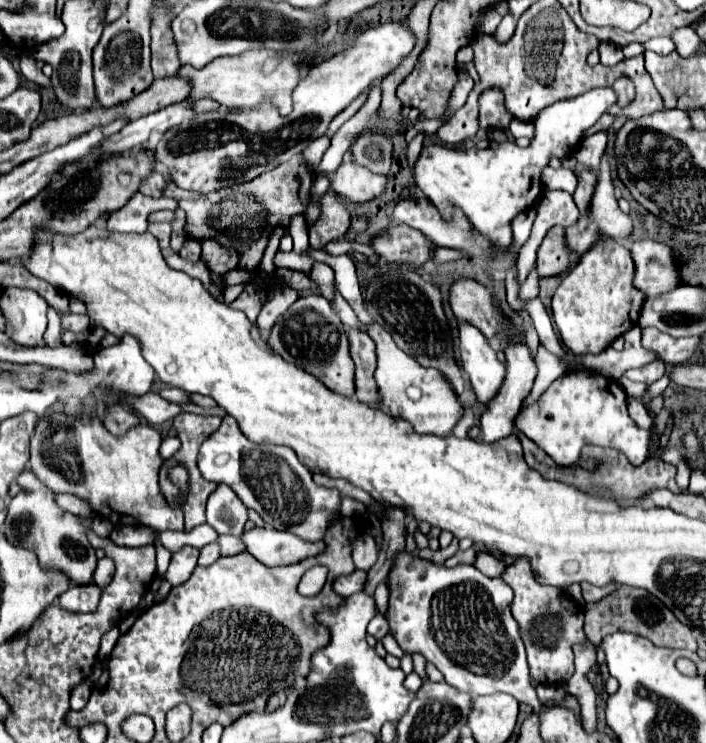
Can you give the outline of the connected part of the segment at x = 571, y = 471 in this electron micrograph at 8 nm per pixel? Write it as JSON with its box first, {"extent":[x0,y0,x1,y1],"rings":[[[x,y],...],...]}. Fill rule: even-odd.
{"extent":[517,432,689,504],"rings":[[[517,432],[521,444],[523,444],[523,454],[525,454],[525,460],[529,464],[529,468],[541,472],[547,480],[557,480],[557,482],[565,482],[565,484],[573,484],[575,488],[581,488],[589,494],[599,494],[599,496],[613,496],[619,504],[631,504],[631,502],[637,502],[637,496],[645,494],[649,488],[669,488],[671,492],[675,494],[681,494],[681,492],[689,492],[689,490],[681,490],[675,482],[675,466],[663,462],[661,458],[647,458],[641,466],[633,466],[627,456],[619,450],[613,450],[613,448],[601,448],[601,446],[585,446],[583,448],[583,456],[585,458],[599,458],[603,460],[601,468],[595,470],[595,472],[585,472],[583,468],[561,468],[557,466],[545,452],[541,452],[541,448],[537,448],[537,444],[533,444],[533,440],[529,440],[525,434]]]}

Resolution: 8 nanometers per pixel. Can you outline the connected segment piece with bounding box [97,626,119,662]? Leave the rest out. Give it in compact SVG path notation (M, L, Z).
M113 626L105 636L101 637L99 654L97 654L97 662L105 662L109 658L109 652L113 650L115 642L117 642L117 626Z

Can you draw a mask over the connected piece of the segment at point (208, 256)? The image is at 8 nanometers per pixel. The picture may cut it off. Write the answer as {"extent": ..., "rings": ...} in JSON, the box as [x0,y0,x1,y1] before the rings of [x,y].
{"extent":[201,240,239,274],"rings":[[[205,240],[201,246],[203,246],[201,262],[209,268],[209,272],[225,274],[225,272],[237,268],[237,262],[239,262],[237,252],[227,250],[227,248],[219,246],[219,244],[213,244],[213,240]]]}

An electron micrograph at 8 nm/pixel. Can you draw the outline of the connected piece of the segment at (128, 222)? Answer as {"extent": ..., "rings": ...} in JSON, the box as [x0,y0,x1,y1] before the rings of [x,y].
{"extent":[107,188,177,234],"rings":[[[165,188],[161,198],[149,198],[143,194],[133,196],[125,208],[117,210],[107,220],[109,232],[131,232],[131,234],[143,234],[147,232],[147,216],[154,211],[175,210],[177,202],[173,200],[170,190]]]}

